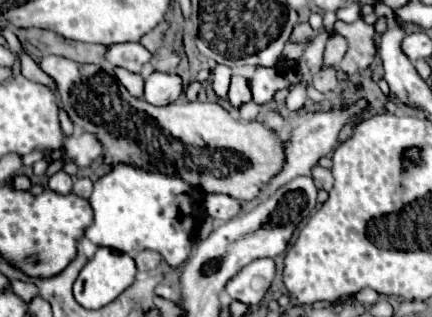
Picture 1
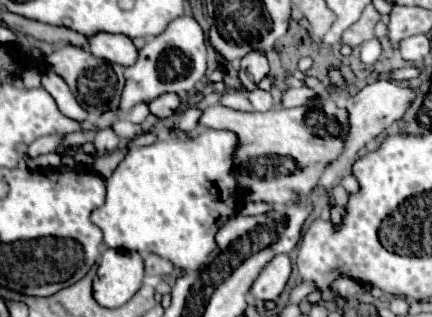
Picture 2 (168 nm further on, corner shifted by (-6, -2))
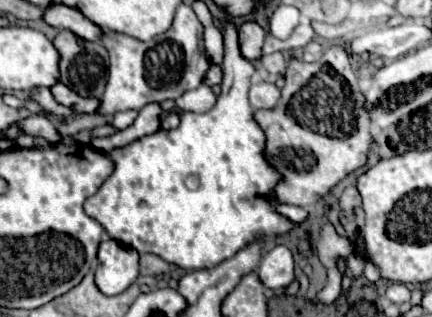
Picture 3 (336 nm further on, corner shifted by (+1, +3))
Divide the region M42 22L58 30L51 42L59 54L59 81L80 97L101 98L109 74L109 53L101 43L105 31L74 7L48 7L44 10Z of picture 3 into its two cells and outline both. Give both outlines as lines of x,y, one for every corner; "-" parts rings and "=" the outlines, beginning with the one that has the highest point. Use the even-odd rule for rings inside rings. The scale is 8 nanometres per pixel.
55,5
48,7
44,10
42,22
46,22
58,31
68,30
73,35
89,42
101,42
105,32
74,7
=
59,30
51,41
59,54
59,81
85,98
101,98
109,74
109,53
101,42
89,42
68,30

